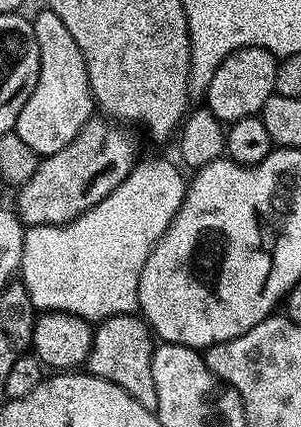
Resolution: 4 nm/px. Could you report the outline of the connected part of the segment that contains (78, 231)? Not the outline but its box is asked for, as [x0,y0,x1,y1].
[20,158,187,320]

